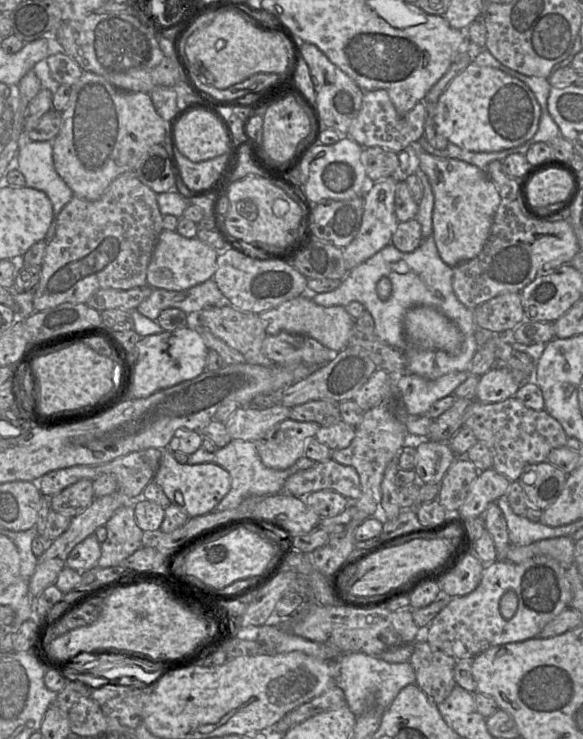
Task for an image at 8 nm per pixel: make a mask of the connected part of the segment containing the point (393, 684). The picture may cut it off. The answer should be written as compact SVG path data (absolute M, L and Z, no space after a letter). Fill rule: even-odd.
M362 652L343 653L338 660L336 685L344 691L346 704L356 717L364 713L370 705L375 713L384 714L398 693L407 685L415 683L415 680L415 672L409 661L389 663Z

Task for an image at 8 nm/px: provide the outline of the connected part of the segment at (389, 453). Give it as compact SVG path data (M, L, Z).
M394 378L394 384L385 398L364 412L351 444L347 448L332 451L331 459L342 465L352 466L357 471L361 484L361 496L351 504L369 517L378 515L380 512L381 482L387 465L411 441L405 425L408 415L402 394L396 386Z

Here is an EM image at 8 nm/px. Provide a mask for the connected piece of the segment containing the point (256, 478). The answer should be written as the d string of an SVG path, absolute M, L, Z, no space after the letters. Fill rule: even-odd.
M231 440L229 444L223 448L218 448L215 452L208 452L201 446L196 452L189 455L188 464L196 465L201 463L215 463L223 467L230 474L231 488L213 510L224 511L236 508L249 496L267 496L282 492L287 478L300 470L312 467L316 462L308 457L302 456L291 467L285 470L275 470L266 467L262 463L254 441Z

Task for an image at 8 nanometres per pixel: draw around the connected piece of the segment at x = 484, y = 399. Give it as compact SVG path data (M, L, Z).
M491 368L480 377L477 400L482 403L496 403L516 395L520 385L508 368Z

